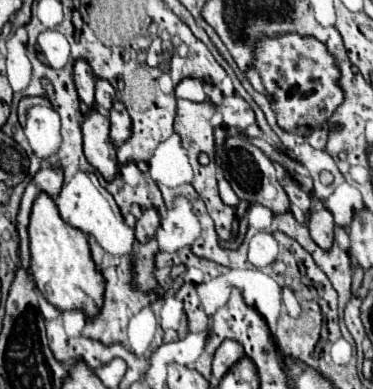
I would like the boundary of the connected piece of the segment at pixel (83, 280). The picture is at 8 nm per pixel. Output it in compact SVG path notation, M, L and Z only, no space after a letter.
M40 193L32 205L28 237L30 237L30 257L32 257L30 269L38 291L60 311L80 309L88 317L94 317L102 305L104 281L90 257L88 237L80 229L62 221L58 207L48 193Z

